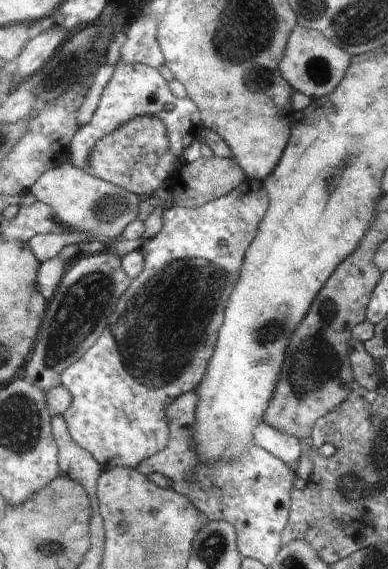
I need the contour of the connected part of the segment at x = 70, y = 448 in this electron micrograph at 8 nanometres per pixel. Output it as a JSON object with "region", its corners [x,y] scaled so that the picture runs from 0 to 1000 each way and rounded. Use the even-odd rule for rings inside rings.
{"region":[[[160,728],[134,733],[131,756],[149,787],[149,819],[162,828],[160,833],[186,837],[188,845],[211,851],[235,868],[237,889],[253,895],[253,847],[268,828],[263,819],[180,766]]]}

